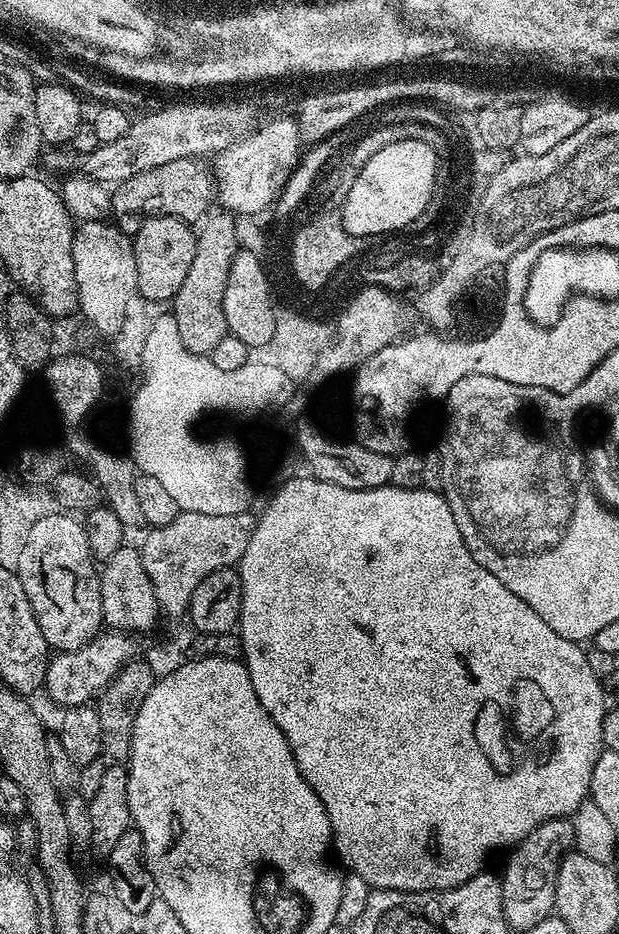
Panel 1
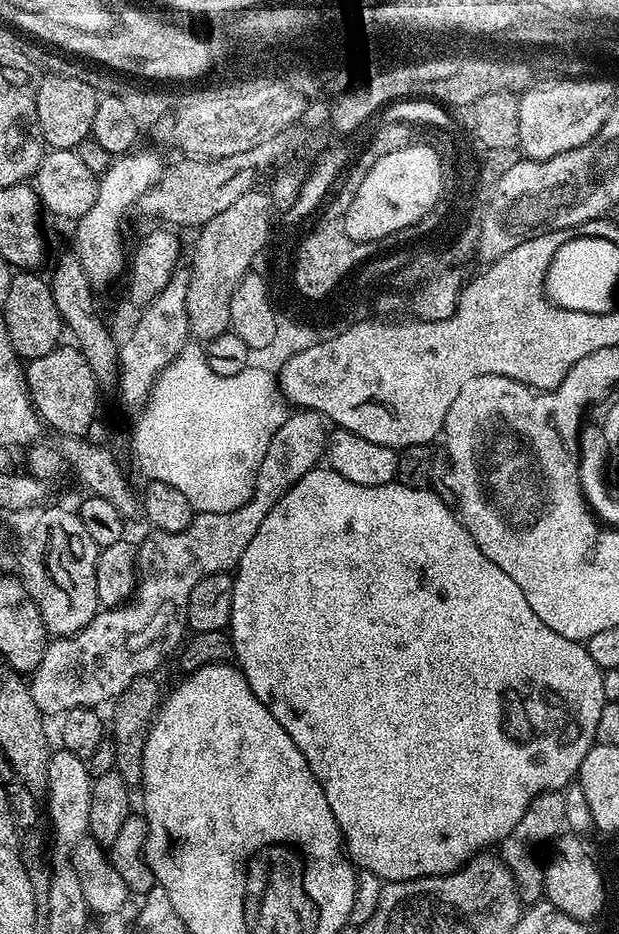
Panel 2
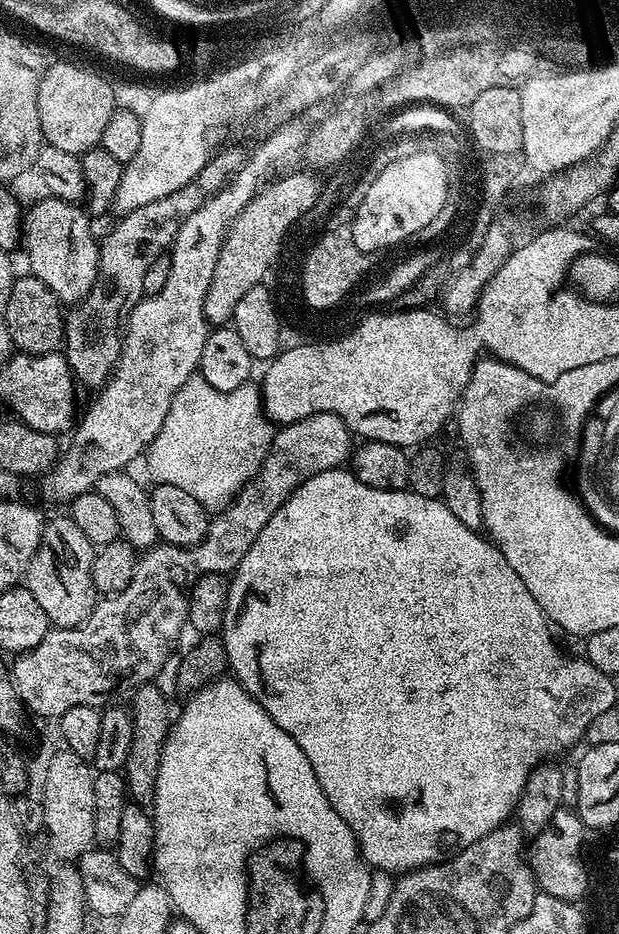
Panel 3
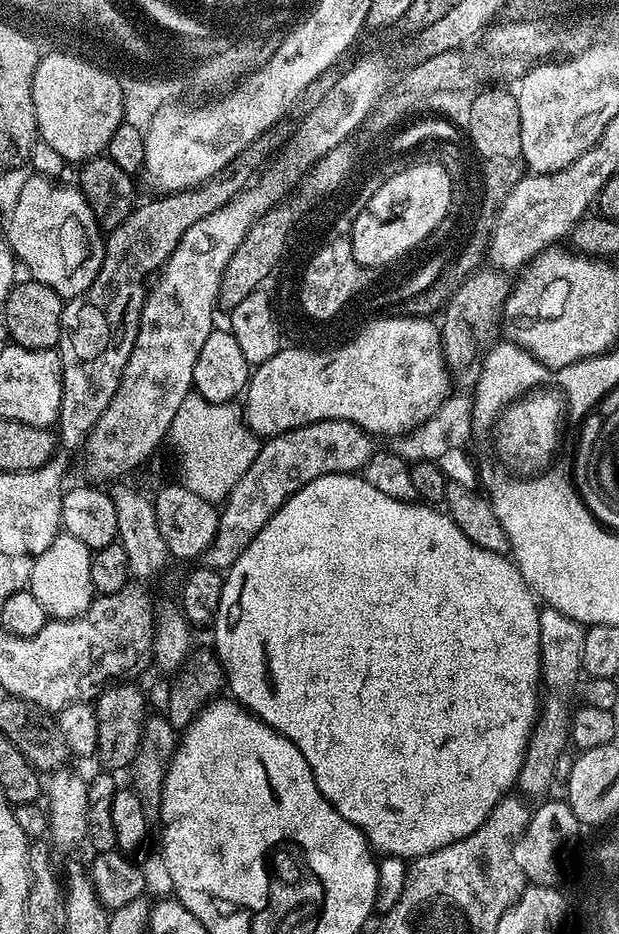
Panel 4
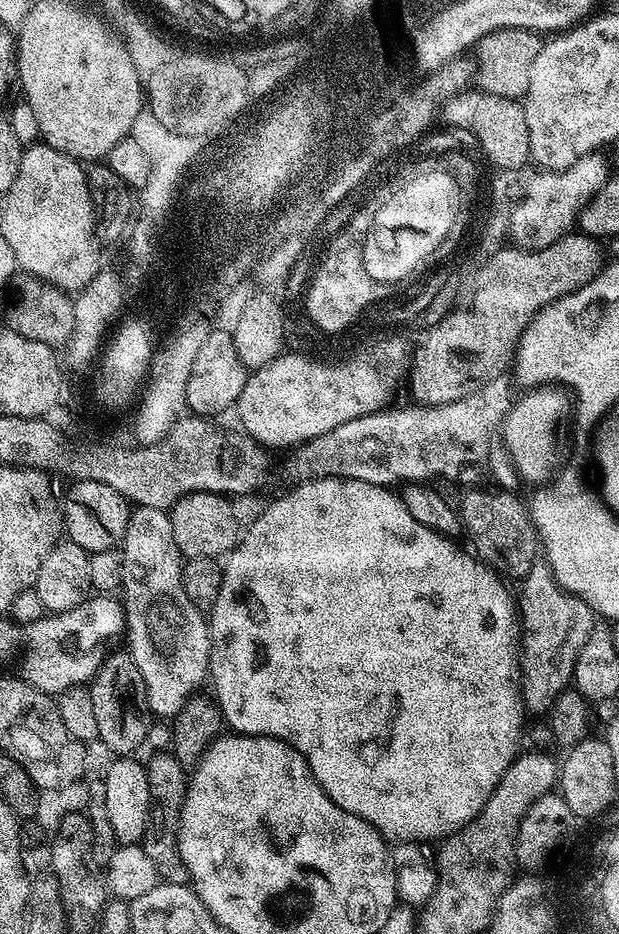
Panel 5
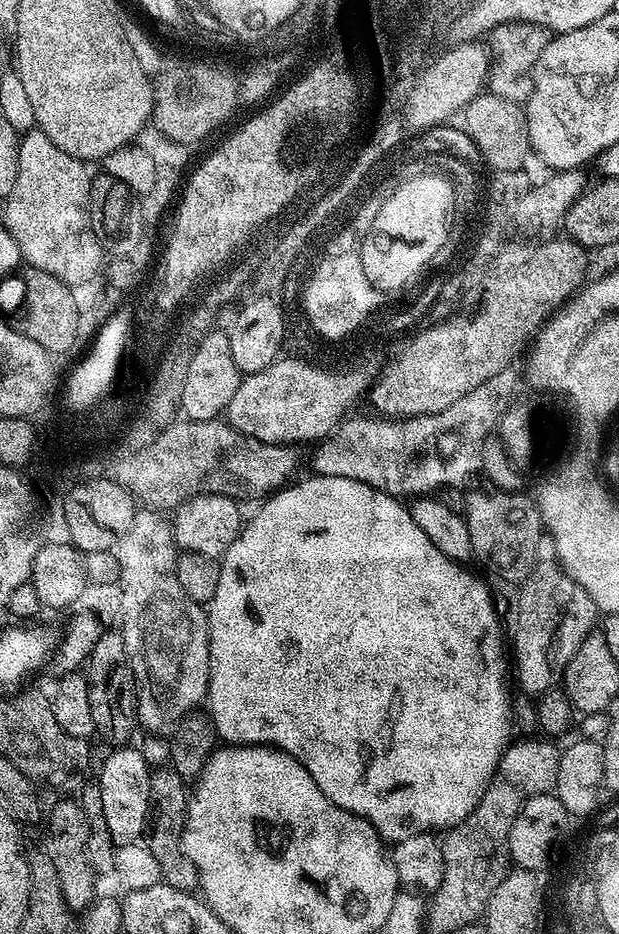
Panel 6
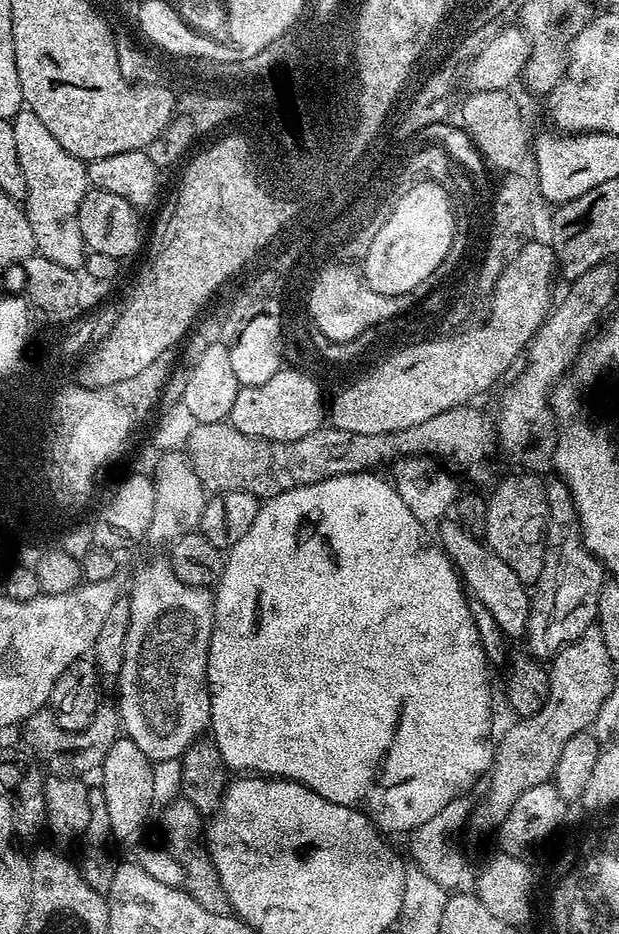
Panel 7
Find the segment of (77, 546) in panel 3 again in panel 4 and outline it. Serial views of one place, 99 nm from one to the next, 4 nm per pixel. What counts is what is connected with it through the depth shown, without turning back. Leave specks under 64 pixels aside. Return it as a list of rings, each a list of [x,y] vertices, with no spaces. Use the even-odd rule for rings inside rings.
[[[61,531],[60,535],[46,546],[46,551],[35,562],[30,581],[30,591],[42,610],[53,620],[69,620],[81,616],[91,606],[94,599],[94,589],[90,578],[93,549],[87,548],[78,538],[69,532]]]

